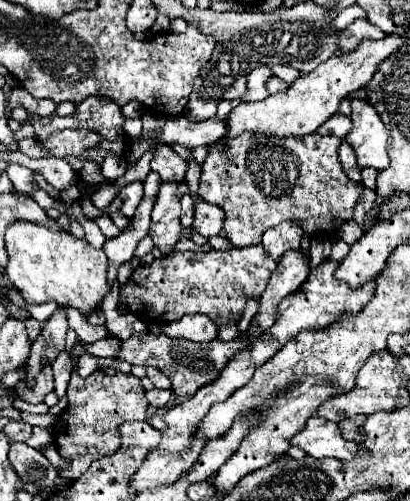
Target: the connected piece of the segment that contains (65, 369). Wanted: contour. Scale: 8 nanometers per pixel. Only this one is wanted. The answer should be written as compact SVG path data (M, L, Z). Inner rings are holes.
M62 351L56 361L52 361L52 373L54 373L54 393L58 395L58 399L66 397L66 385L70 381L70 373L72 373L72 357Z

